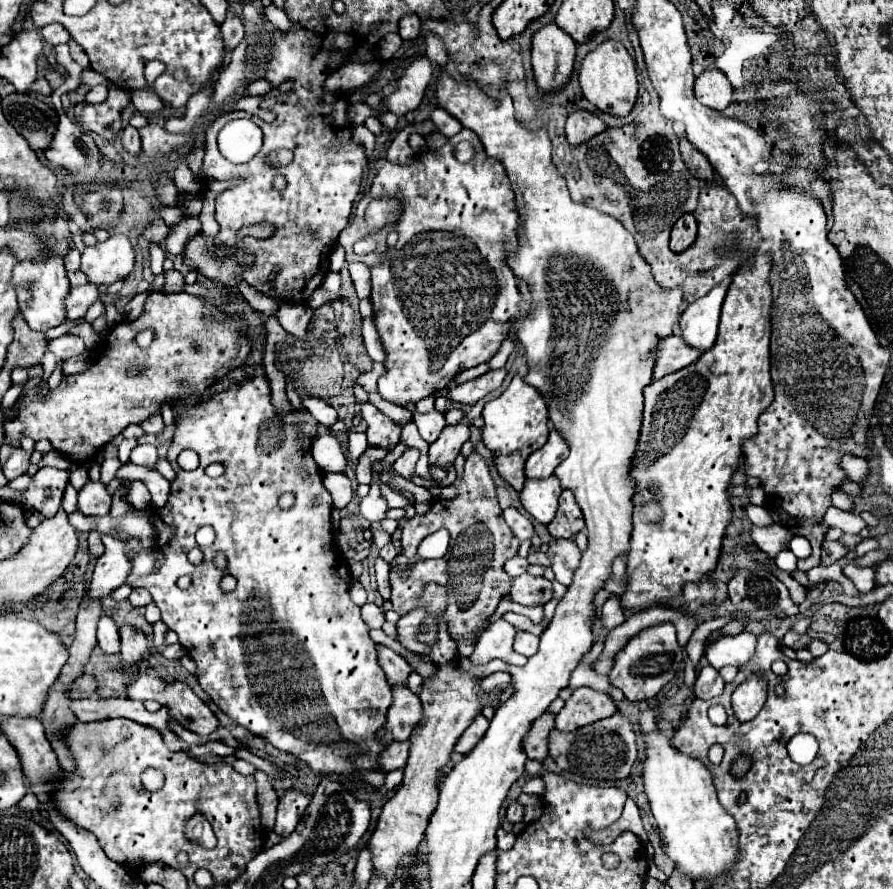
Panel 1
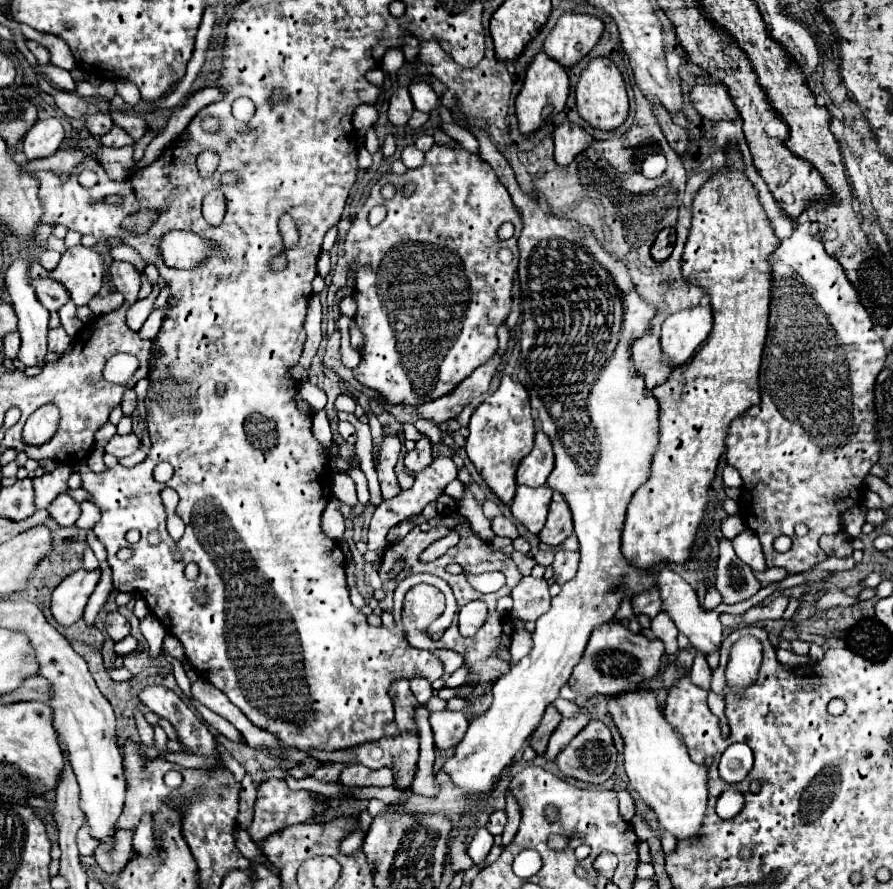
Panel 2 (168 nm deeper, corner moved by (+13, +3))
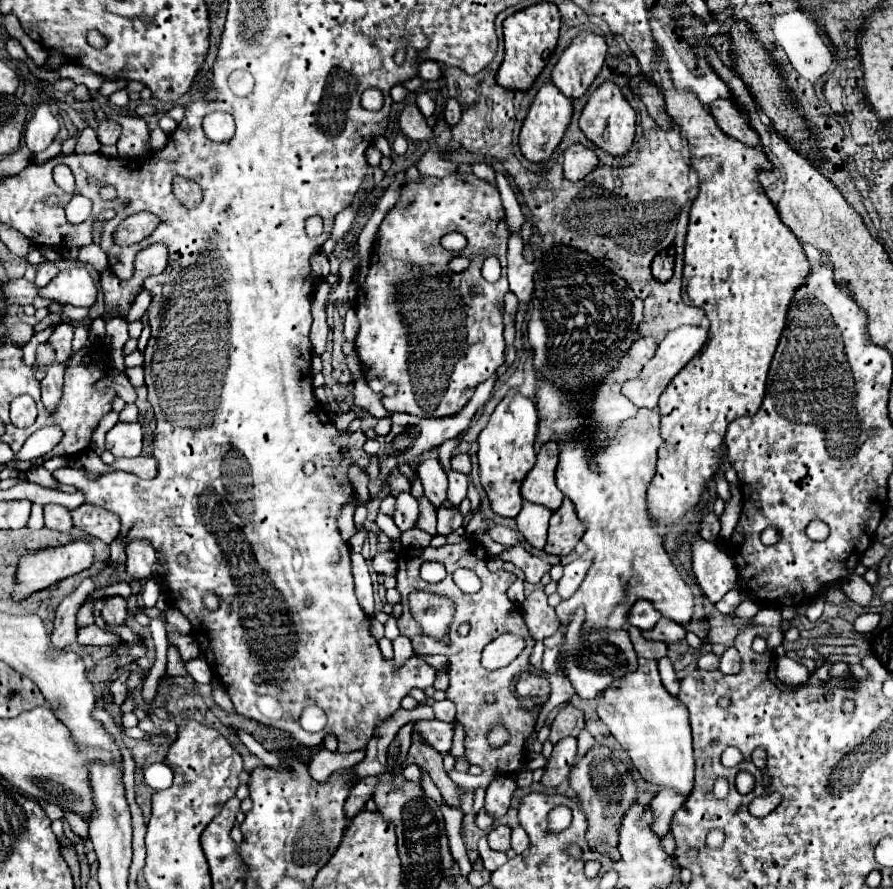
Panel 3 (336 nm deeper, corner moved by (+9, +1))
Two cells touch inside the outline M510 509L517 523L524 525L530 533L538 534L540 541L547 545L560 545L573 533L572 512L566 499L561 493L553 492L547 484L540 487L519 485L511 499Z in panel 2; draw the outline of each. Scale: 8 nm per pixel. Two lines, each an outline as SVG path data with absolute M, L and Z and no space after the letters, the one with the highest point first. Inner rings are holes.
M547 484L540 487L519 485L510 504L517 523L530 533L538 534L546 524L552 494L553 489Z
M553 492L546 524L538 533L538 538L547 545L557 546L572 533L573 518L568 503L561 493Z

